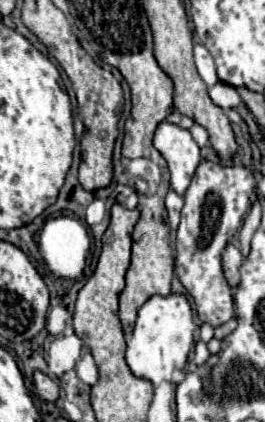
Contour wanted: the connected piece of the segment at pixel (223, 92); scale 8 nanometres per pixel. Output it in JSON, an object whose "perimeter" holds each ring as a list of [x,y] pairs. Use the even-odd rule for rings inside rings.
{"perimeter":[[[217,82],[215,86],[211,86],[211,88],[209,88],[209,96],[211,96],[211,100],[213,100],[219,108],[223,108],[223,110],[237,108],[237,106],[243,102],[241,96],[237,94],[237,90],[235,90],[233,86],[229,86],[229,84],[223,84],[223,82]]]}

